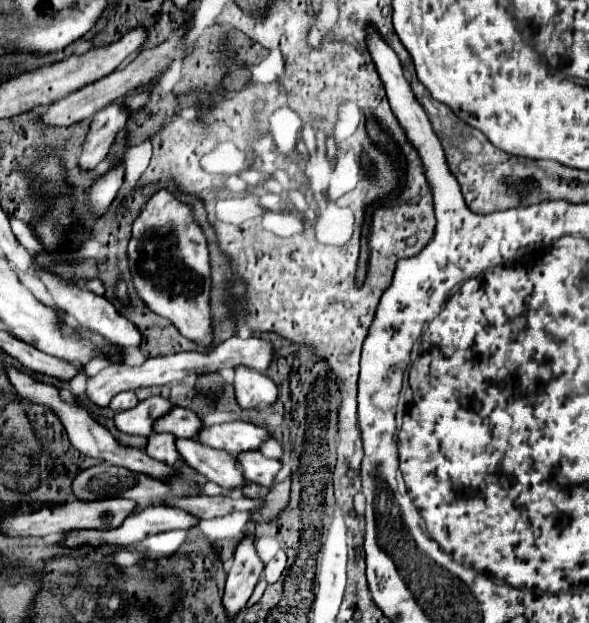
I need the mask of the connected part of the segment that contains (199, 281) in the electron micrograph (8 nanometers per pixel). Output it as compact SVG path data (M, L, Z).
M161 189L159 193L155 193L149 199L149 203L143 207L137 221L133 223L133 237L129 241L129 263L131 263L133 285L139 297L147 303L147 307L157 315L167 317L187 339L207 347L213 339L211 315L209 315L211 275L209 275L207 241L199 225L191 221L191 207L177 201L177 197L169 189Z

